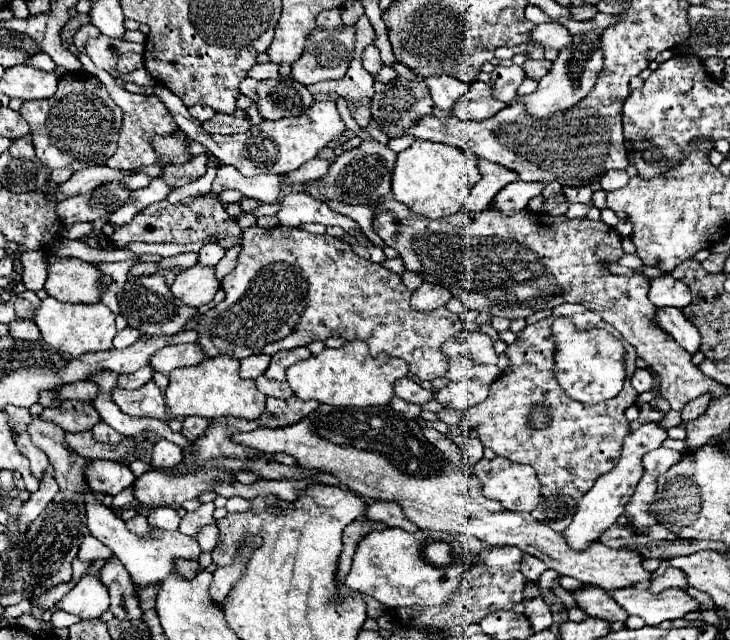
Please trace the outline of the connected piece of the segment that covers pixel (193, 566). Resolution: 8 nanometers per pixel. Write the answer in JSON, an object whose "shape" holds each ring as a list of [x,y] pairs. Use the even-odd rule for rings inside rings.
{"shape":[[[178,560],[178,572],[182,572],[182,576],[186,576],[186,580],[192,580],[200,570],[198,560]]]}

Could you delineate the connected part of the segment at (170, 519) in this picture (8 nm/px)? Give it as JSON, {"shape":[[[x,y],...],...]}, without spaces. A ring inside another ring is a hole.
{"shape":[[[168,506],[153,508],[148,516],[150,526],[171,531],[178,530],[180,520],[177,512]]]}

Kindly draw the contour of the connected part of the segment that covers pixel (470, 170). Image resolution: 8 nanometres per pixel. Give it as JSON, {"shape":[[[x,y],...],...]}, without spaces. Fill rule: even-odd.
{"shape":[[[416,140],[410,148],[398,152],[392,172],[392,196],[414,214],[442,218],[462,210],[466,196],[470,196],[470,188],[474,188],[478,180],[478,158],[474,154],[464,154],[464,150],[440,142]]]}

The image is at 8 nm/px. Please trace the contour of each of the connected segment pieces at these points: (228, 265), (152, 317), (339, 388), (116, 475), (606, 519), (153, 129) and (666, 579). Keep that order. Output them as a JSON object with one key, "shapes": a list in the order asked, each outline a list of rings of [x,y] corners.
{"shapes":[[[[238,244],[238,246],[234,246],[234,248],[228,248],[226,250],[226,256],[216,264],[216,276],[222,280],[228,272],[232,272],[234,270],[234,266],[236,266],[236,258],[238,258],[238,254],[242,252],[242,246]]],[[[162,272],[136,278],[134,282],[128,280],[124,284],[124,292],[118,294],[118,304],[120,304],[120,314],[128,320],[128,326],[136,328],[140,334],[146,334],[146,336],[178,334],[184,330],[186,322],[190,322],[198,314],[196,308],[186,308],[186,304],[170,296],[170,286]]],[[[354,340],[354,342],[346,342],[340,348],[324,348],[320,354],[312,354],[306,360],[300,360],[296,364],[292,364],[286,370],[286,380],[290,384],[290,388],[294,390],[294,394],[302,400],[318,400],[322,404],[332,404],[332,406],[384,406],[390,402],[390,398],[394,396],[394,382],[404,378],[408,374],[408,364],[400,358],[392,358],[386,354],[380,354],[376,358],[372,358],[368,344],[364,340]]],[[[92,460],[92,464],[86,464],[86,484],[92,488],[92,492],[118,494],[134,480],[136,476],[122,462]]],[[[654,422],[640,426],[638,430],[634,430],[632,434],[628,434],[624,438],[624,448],[622,448],[622,456],[616,464],[616,468],[604,476],[600,476],[596,480],[596,484],[578,500],[576,504],[576,514],[572,518],[572,524],[568,526],[568,534],[574,536],[590,536],[590,544],[598,542],[602,532],[608,530],[612,524],[616,524],[618,516],[624,512],[626,504],[630,502],[630,496],[634,494],[636,484],[640,482],[644,468],[642,468],[642,456],[650,450],[656,450],[662,446],[662,442],[666,440],[666,430],[658,428]]],[[[80,52],[79,59],[82,63],[83,70],[86,70],[88,74],[96,76],[108,90],[108,94],[112,96],[112,100],[120,106],[122,114],[124,114],[124,120],[122,120],[122,128],[120,128],[120,138],[118,138],[118,148],[114,152],[114,156],[110,160],[106,160],[106,166],[110,168],[116,168],[116,170],[134,170],[138,166],[144,166],[144,164],[156,164],[160,158],[158,154],[152,150],[152,144],[150,144],[150,138],[160,134],[172,134],[174,128],[178,128],[168,112],[168,108],[156,98],[156,96],[144,96],[144,94],[132,94],[128,90],[124,90],[122,86],[116,84],[114,76],[110,72],[104,72],[94,66],[90,61],[90,58],[85,52]]],[[[662,560],[660,568],[654,572],[654,580],[650,582],[650,592],[660,594],[660,592],[664,592],[666,588],[672,588],[672,586],[684,588],[686,586],[686,576],[678,568],[672,568],[668,560]]]]}

